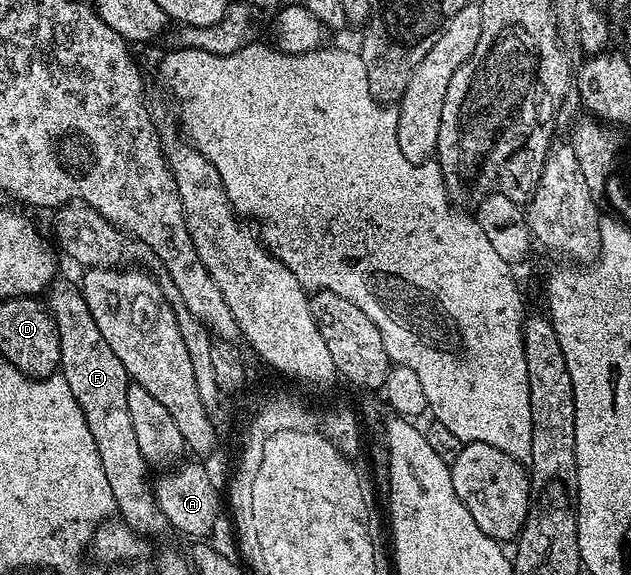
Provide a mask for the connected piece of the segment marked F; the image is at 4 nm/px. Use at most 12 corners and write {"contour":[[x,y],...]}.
{"contour":[[55,280],[60,374],[92,431],[117,516],[165,530],[128,411],[132,382],[82,290]]}

